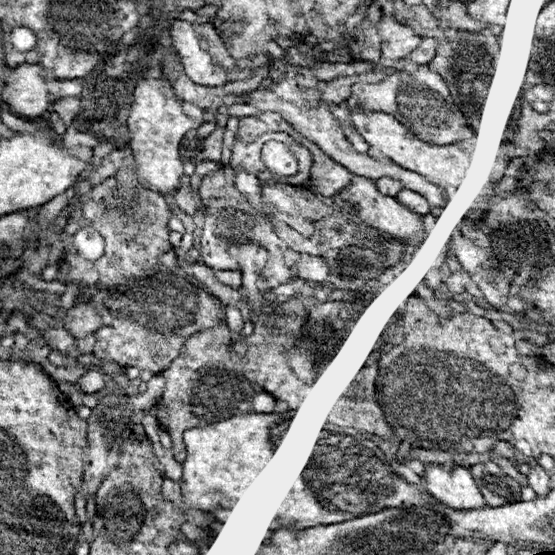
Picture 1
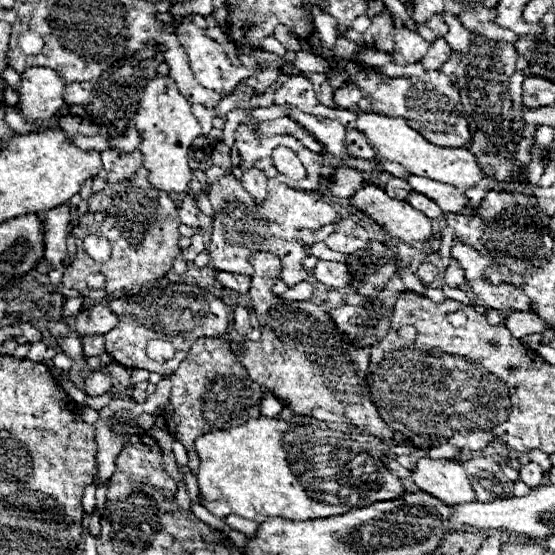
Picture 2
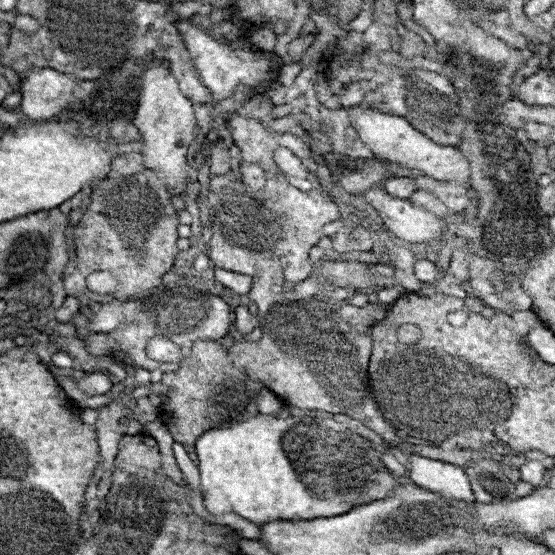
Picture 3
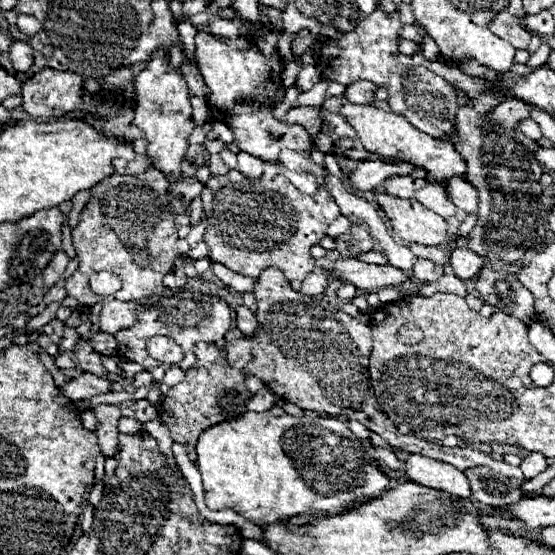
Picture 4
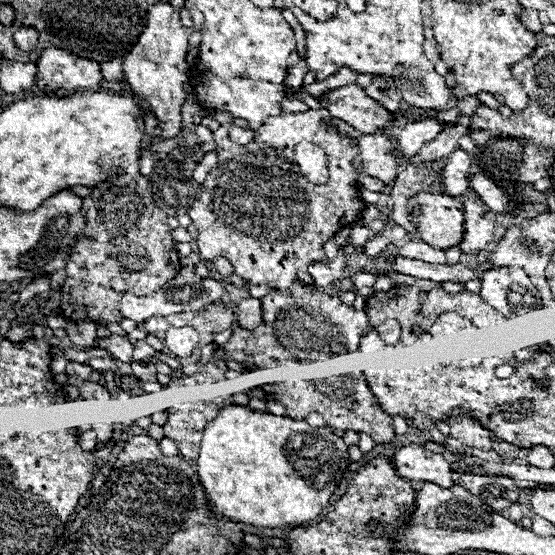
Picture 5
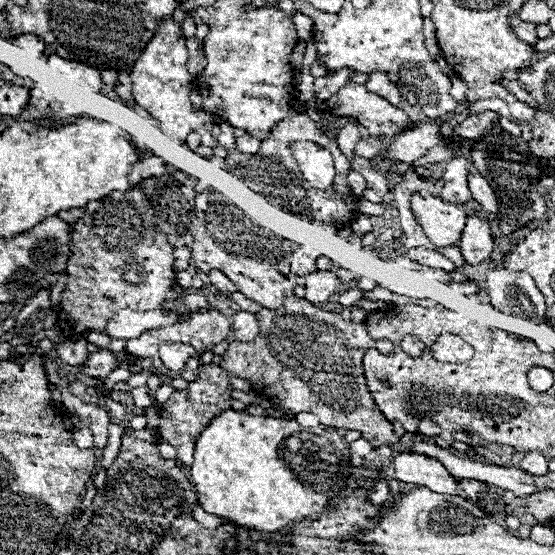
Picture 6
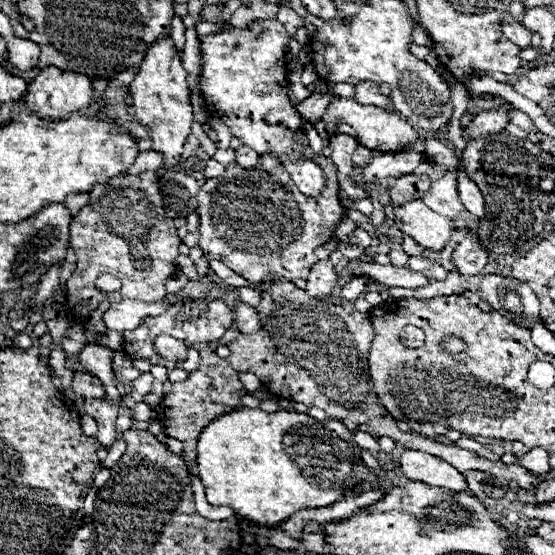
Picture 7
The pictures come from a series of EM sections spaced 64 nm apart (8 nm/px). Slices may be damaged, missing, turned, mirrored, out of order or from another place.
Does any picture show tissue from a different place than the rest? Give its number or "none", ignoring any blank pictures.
none

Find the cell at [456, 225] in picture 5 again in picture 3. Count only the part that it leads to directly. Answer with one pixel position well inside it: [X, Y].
[408, 222]

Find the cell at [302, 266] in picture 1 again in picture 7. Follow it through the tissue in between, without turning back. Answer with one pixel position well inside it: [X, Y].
[386, 276]

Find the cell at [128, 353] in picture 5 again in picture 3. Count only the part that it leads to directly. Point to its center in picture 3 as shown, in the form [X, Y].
[78, 348]

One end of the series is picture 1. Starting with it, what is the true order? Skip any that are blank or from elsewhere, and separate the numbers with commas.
1, 2, 3, 4, 7, 6, 5

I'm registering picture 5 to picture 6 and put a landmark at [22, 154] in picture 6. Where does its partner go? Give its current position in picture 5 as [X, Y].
[27, 131]

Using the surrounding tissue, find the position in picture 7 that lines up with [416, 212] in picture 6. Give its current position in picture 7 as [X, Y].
[412, 221]

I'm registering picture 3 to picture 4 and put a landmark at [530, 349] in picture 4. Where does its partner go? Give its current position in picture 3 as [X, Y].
[530, 349]

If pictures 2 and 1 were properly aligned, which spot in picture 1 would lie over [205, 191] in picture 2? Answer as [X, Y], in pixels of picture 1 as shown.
[195, 186]

